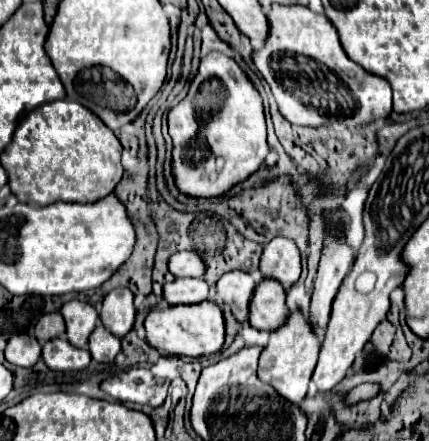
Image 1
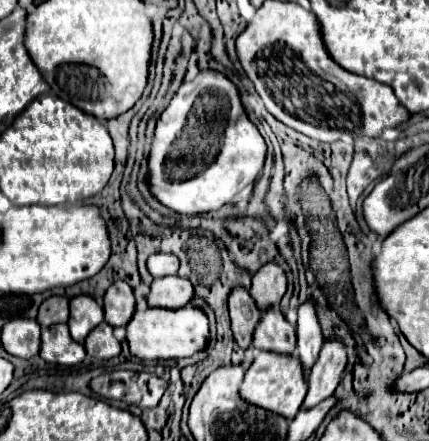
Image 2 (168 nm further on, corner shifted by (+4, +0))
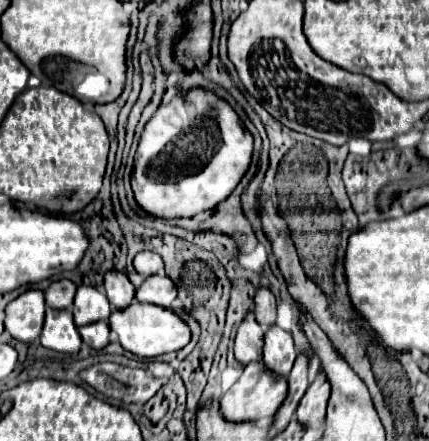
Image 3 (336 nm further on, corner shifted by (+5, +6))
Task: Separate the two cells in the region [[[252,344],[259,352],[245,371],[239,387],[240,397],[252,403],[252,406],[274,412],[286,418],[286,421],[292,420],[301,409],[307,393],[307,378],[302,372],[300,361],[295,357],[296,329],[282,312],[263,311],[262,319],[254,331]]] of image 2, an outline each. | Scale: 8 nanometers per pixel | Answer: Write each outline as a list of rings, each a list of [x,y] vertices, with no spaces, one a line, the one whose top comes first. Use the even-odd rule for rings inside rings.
[[[277,310],[263,311],[253,334],[253,347],[282,355],[295,355],[297,345],[296,329],[288,322],[282,312]]]
[[[266,351],[257,352],[252,365],[245,371],[239,387],[240,397],[252,406],[258,406],[267,412],[274,412],[292,420],[302,407],[307,393],[307,378],[295,355],[282,355]]]

